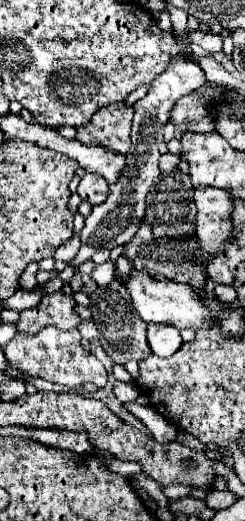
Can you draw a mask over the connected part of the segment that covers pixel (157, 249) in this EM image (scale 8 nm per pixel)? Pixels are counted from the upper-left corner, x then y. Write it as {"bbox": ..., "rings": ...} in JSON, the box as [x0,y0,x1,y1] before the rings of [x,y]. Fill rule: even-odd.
{"bbox":[122,218,212,288],"rings":[[[142,218],[138,232],[134,234],[134,238],[124,246],[122,256],[132,264],[134,270],[140,272],[152,272],[152,274],[162,274],[170,280],[178,280],[184,284],[190,284],[194,288],[204,288],[208,282],[208,274],[206,274],[206,260],[212,258],[210,252],[202,250],[198,244],[196,234],[190,236],[180,236],[180,238],[154,238],[150,224]]]}

